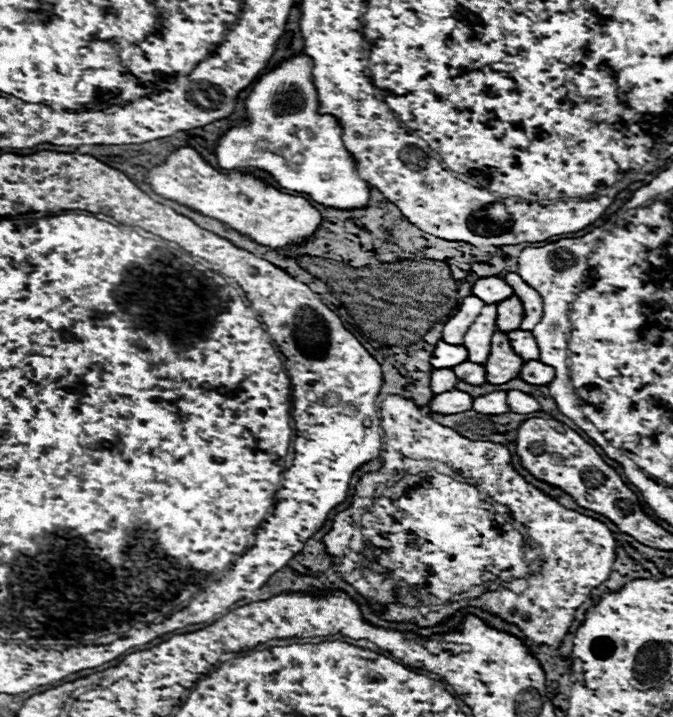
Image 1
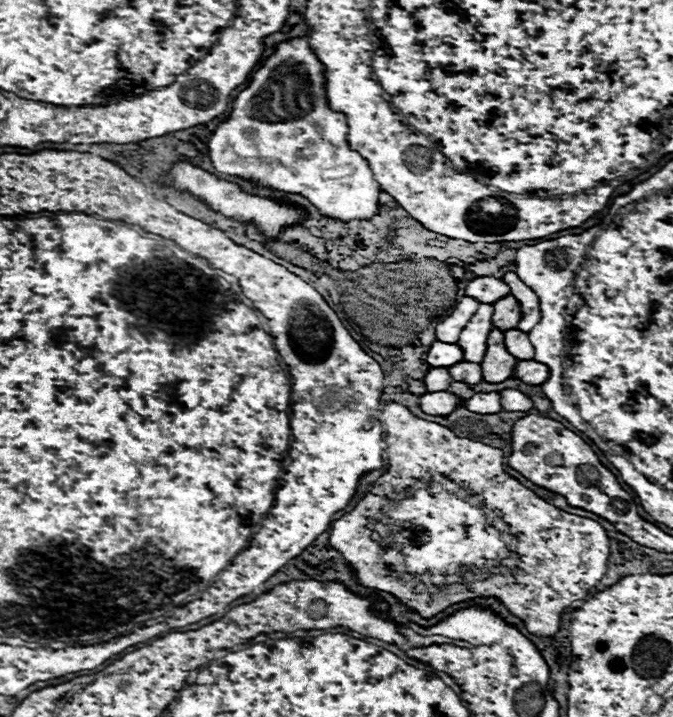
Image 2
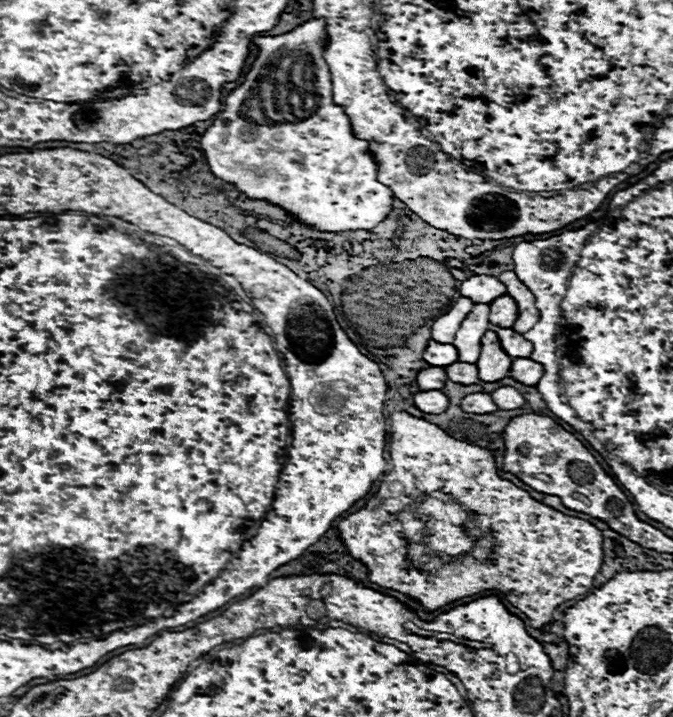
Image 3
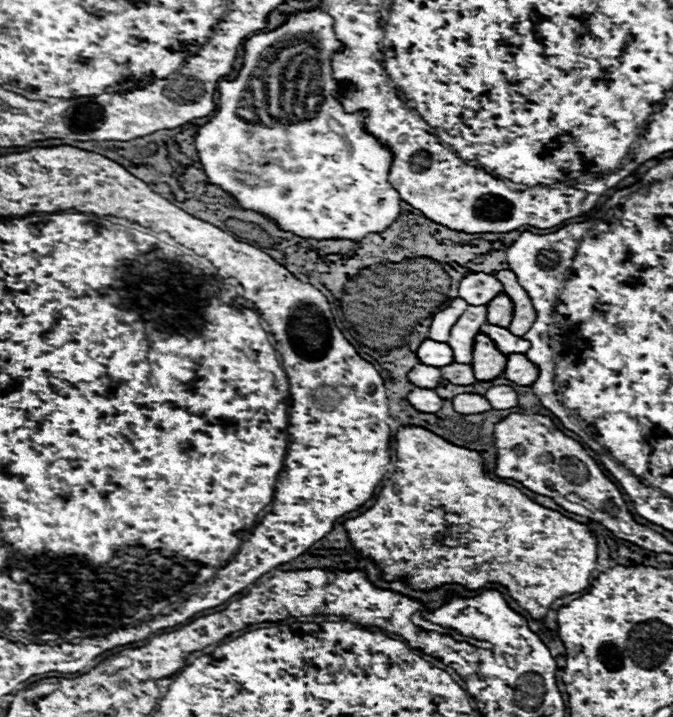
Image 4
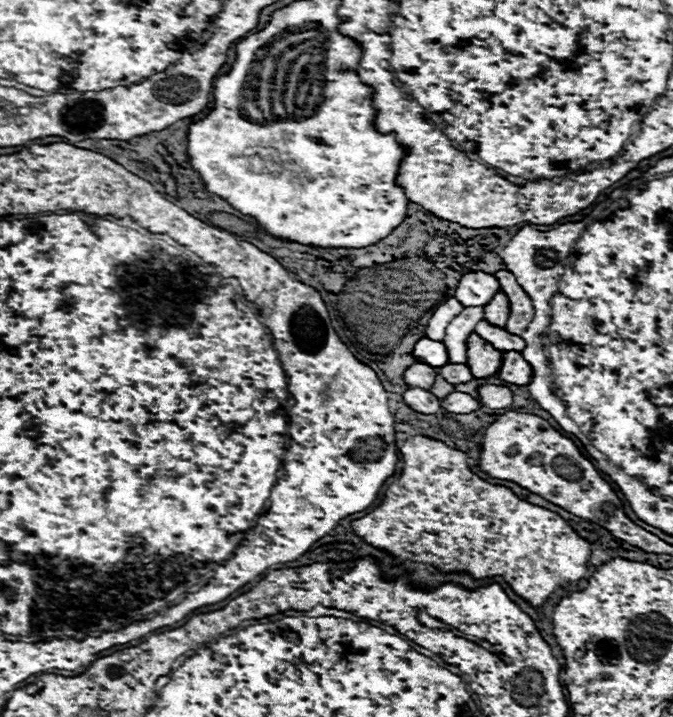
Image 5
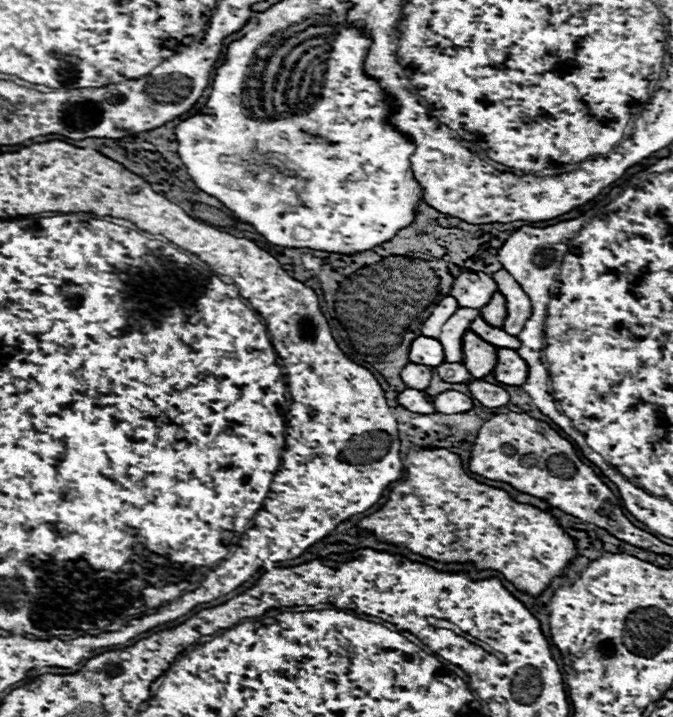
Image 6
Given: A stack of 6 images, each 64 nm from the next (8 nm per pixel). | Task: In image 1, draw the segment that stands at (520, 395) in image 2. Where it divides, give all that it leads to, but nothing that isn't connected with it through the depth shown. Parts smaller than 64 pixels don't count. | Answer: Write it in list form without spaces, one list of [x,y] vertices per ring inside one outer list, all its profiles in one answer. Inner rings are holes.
[[[510,390],[508,392],[508,406],[516,414],[532,414],[532,412],[542,410],[542,406],[536,398],[532,398],[530,394],[524,394],[520,390]]]

